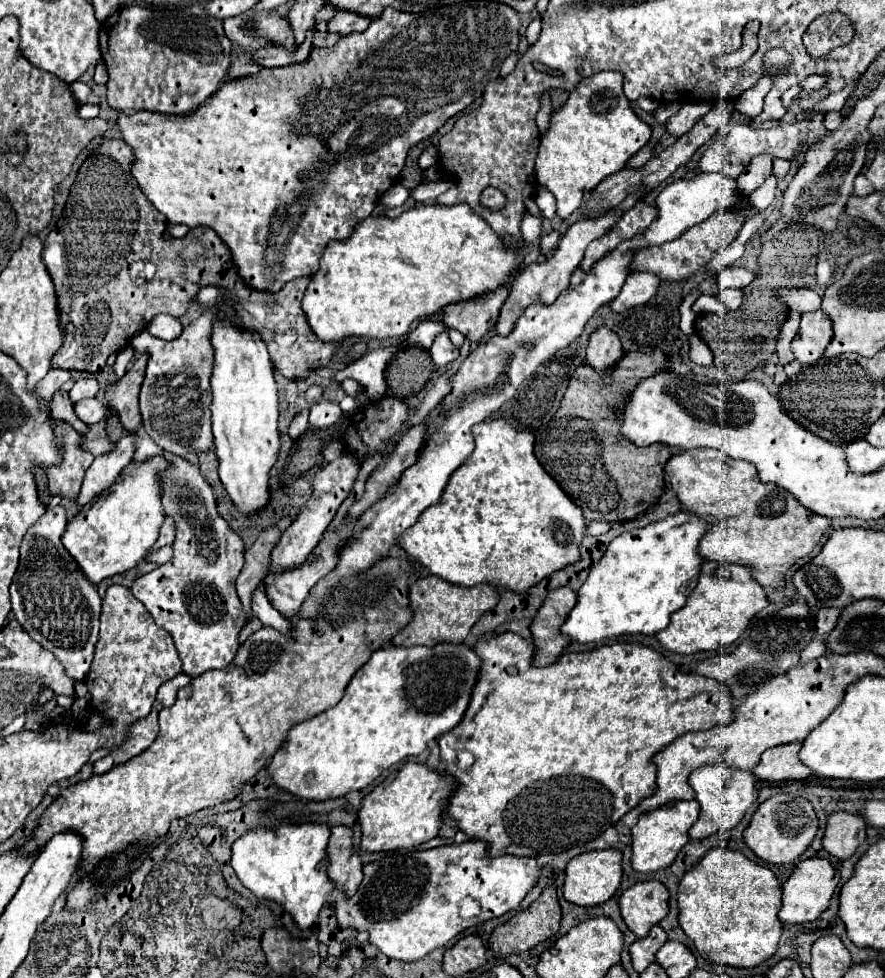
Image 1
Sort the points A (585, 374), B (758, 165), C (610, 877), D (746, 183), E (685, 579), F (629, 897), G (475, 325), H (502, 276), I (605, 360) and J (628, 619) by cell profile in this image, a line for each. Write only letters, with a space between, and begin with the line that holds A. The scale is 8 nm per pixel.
A
B D
C
E J
F
G
H
I

